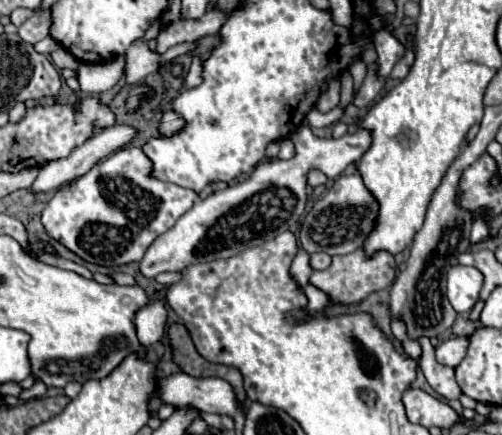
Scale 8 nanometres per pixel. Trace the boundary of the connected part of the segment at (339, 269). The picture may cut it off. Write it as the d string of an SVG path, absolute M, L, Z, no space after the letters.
M356 249L348 255L336 255L332 257L332 263L324 271L314 271L310 275L310 285L324 291L328 295L330 305L360 305L362 299L366 299L370 293L382 291L392 285L396 275L394 257L386 255L386 251L380 251L374 255L374 259L366 259L362 249Z

